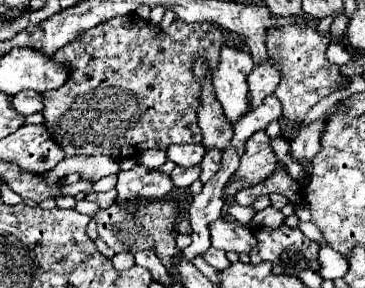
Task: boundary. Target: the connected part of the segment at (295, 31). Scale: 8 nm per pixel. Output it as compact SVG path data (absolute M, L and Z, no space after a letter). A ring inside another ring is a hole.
M305 23L269 29L269 33L265 37L265 45L267 45L267 53L269 53L271 61L275 63L277 71L281 75L281 83L275 91L275 97L283 105L283 119L287 123L303 123L309 109L315 103L319 103L323 97L331 95L337 87L347 83L347 77L341 75L339 65L329 63L325 57L329 43L331 41L327 35L321 35L317 29L313 29ZM269 35L275 35L275 37L271 37L271 41L269 41Z

